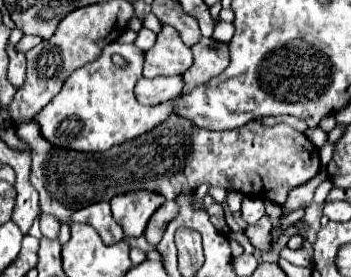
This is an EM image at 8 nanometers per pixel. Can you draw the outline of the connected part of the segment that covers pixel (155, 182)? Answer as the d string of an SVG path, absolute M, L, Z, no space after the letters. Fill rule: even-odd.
M173 114L149 134L97 154L57 148L41 134L19 134L19 138L33 150L31 182L39 192L41 210L55 216L61 224L71 224L71 214L79 208L139 188L175 200L181 192L195 192L201 184L209 184L285 204L287 194L311 180L321 168L319 150L305 134L287 124L269 128L261 122L249 122L235 130L215 132L201 130L183 116Z

